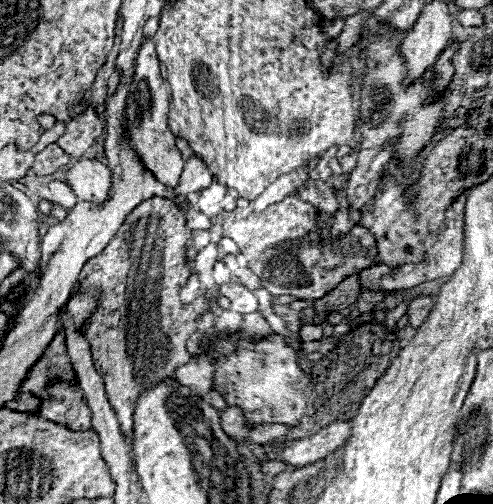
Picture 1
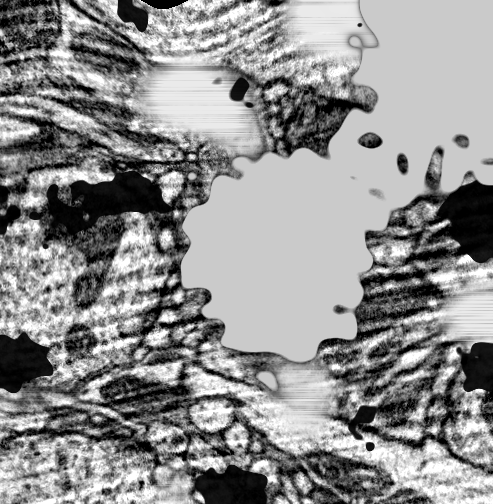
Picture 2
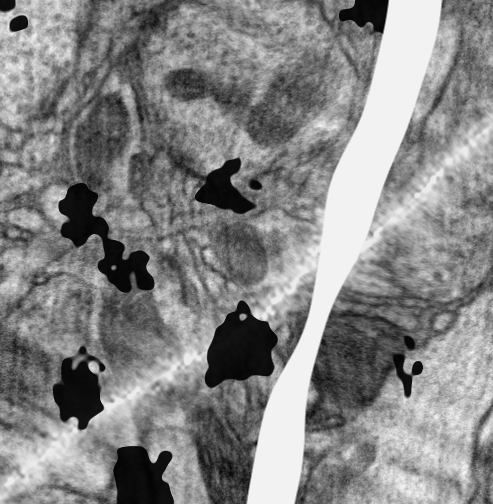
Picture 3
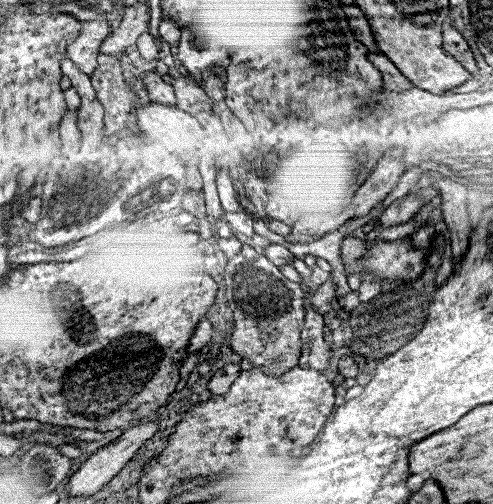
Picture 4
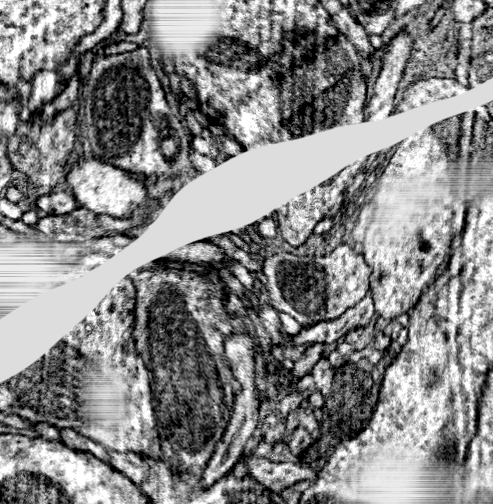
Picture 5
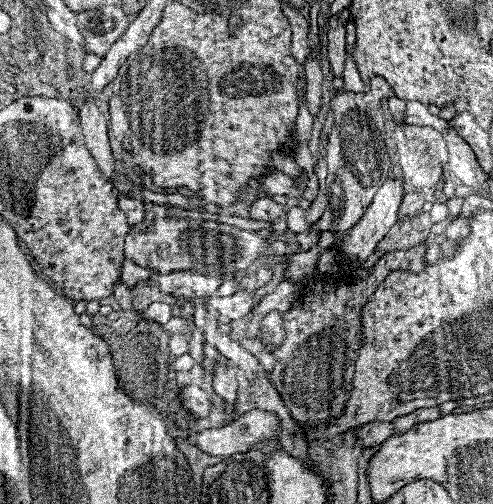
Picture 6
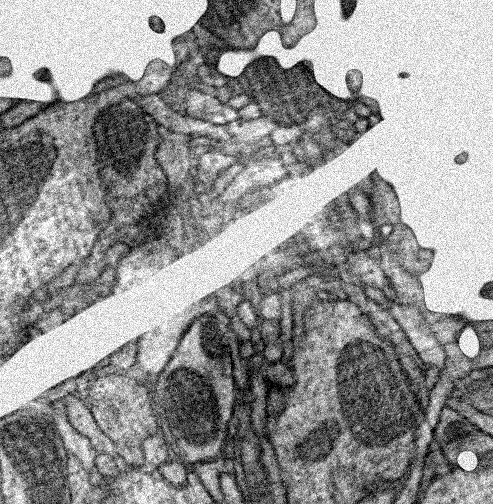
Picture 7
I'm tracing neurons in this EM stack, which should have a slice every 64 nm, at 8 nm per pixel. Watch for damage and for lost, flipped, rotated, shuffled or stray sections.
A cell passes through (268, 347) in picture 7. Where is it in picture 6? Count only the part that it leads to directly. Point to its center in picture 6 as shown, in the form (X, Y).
(277, 184)

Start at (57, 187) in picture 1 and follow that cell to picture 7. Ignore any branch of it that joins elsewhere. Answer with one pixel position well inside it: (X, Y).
(124, 357)

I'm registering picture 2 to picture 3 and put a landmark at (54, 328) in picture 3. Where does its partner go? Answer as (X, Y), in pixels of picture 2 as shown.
(361, 379)

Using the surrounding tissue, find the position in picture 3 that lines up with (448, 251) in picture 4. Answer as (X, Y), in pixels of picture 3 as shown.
(321, 427)

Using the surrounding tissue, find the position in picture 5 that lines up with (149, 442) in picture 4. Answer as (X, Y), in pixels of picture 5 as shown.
(391, 106)

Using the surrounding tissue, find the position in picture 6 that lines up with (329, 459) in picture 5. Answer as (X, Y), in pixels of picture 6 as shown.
(161, 427)

